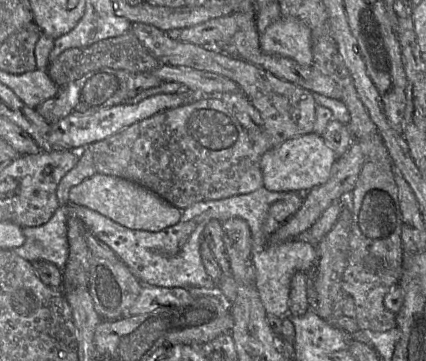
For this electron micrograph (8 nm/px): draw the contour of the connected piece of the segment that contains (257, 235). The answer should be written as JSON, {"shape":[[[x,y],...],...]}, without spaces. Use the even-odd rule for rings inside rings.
{"shape":[[[260,188],[249,194],[197,202],[182,210],[177,224],[158,232],[126,228],[83,206],[73,206],[70,216],[77,216],[98,240],[116,254],[141,283],[165,288],[185,288],[192,291],[191,294],[216,296],[218,286],[206,272],[200,253],[207,223],[212,219],[221,223],[231,218],[244,219],[251,231],[253,249],[258,252],[269,245],[269,238],[272,236],[265,234],[263,230],[270,207],[278,201],[289,200],[293,195],[294,192],[274,192]]]}

